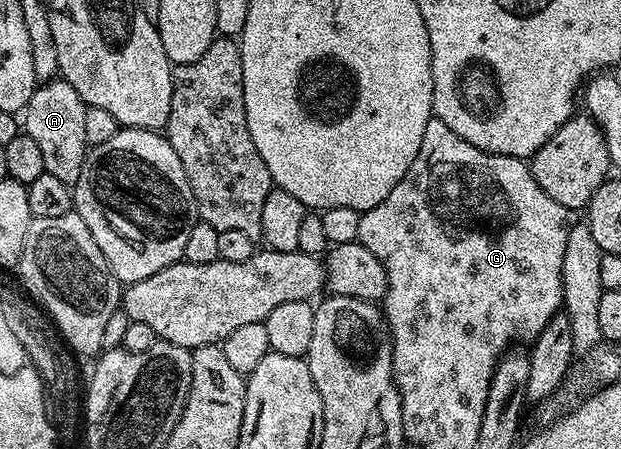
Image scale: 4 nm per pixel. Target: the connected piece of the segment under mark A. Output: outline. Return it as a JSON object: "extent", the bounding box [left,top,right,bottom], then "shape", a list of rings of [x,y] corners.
{"extent":[24,80,87,188],"shape":[[[61,80],[43,82],[35,89],[32,100],[28,100],[24,111],[24,132],[36,140],[44,155],[44,168],[47,174],[56,176],[64,185],[73,188],[80,180],[80,168],[84,168],[87,145],[84,140],[84,112],[87,105],[80,92],[72,84]]]}

